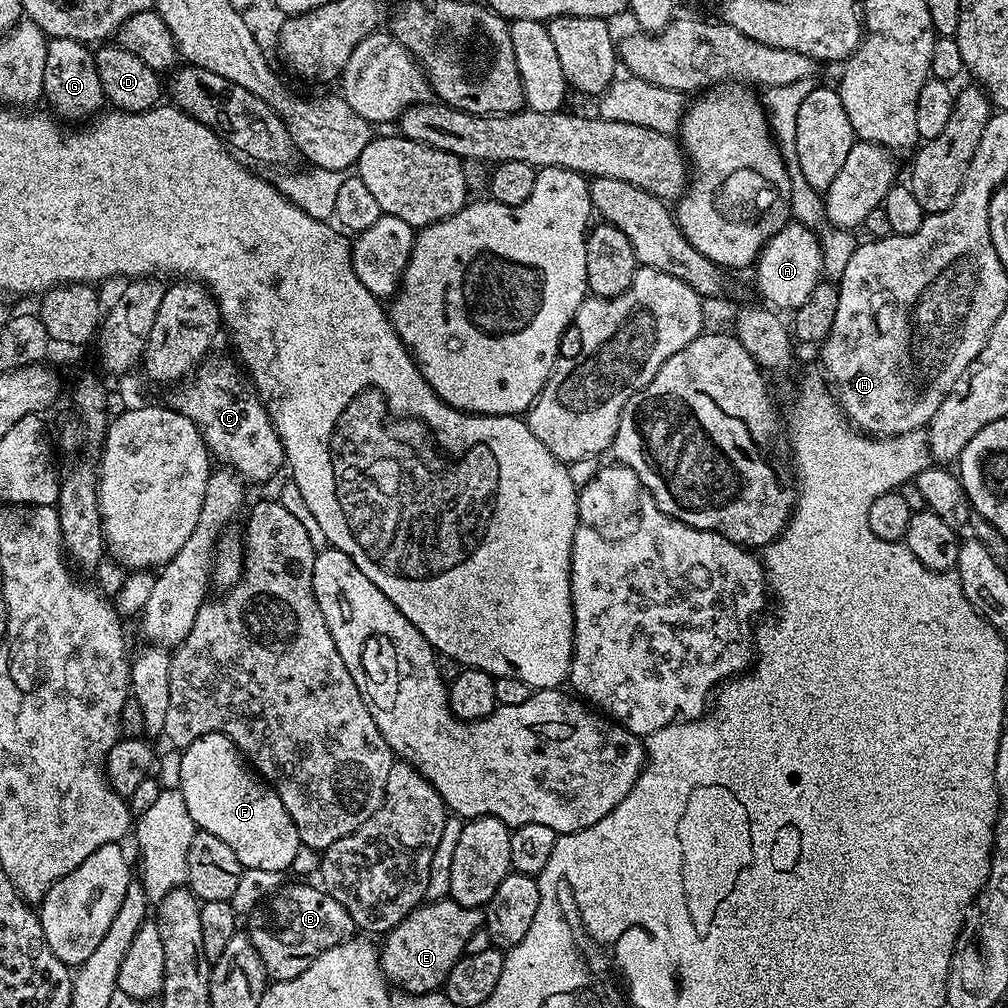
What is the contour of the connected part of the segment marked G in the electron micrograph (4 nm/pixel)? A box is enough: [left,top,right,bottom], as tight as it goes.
[43,38,106,122]

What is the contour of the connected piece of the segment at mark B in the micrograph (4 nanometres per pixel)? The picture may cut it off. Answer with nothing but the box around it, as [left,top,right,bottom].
[246,883,357,981]

